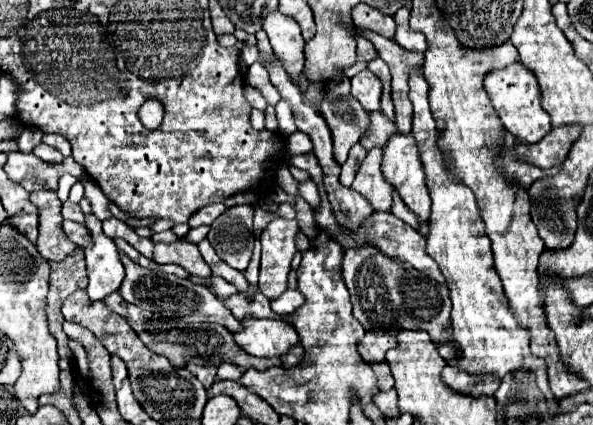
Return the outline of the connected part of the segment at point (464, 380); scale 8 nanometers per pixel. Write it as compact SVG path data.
M446 366L442 372L442 380L452 390L458 390L470 396L482 396L482 394L492 396L500 386L500 380L496 380L496 376L488 376L486 380L480 380L480 378L474 378L474 374L468 374L456 366Z

